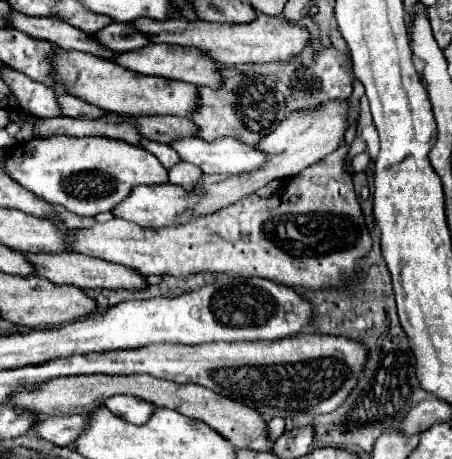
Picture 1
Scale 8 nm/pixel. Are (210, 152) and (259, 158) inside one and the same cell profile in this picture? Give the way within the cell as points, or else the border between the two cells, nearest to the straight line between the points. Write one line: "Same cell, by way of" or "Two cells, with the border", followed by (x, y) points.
Same cell, by way of (235, 157)

